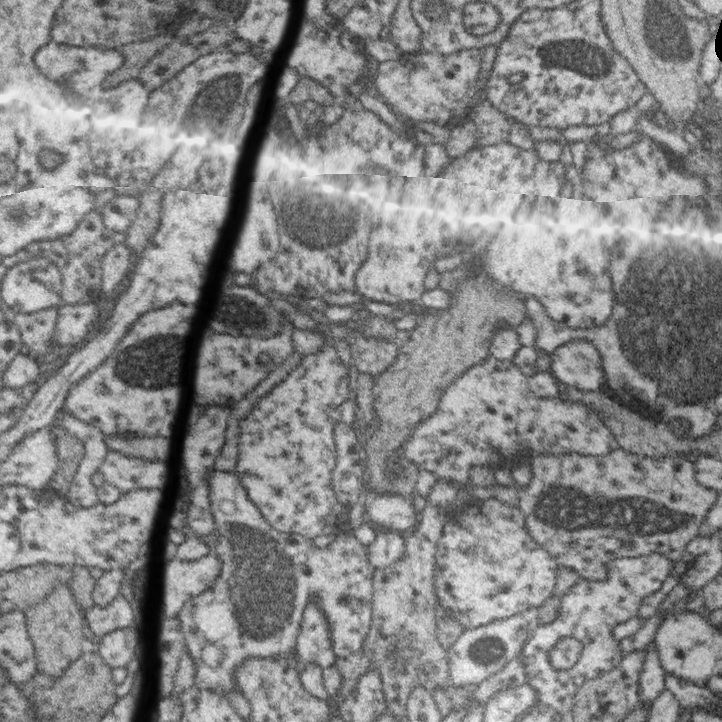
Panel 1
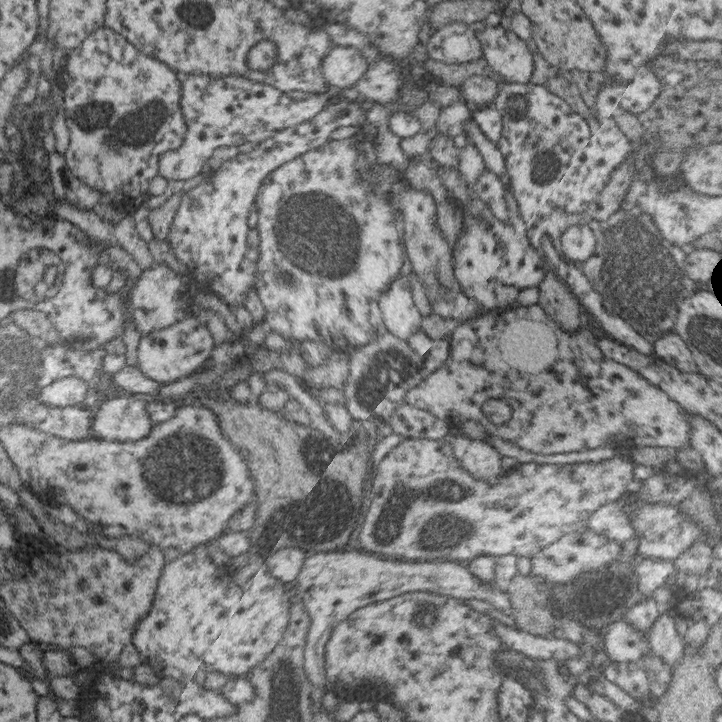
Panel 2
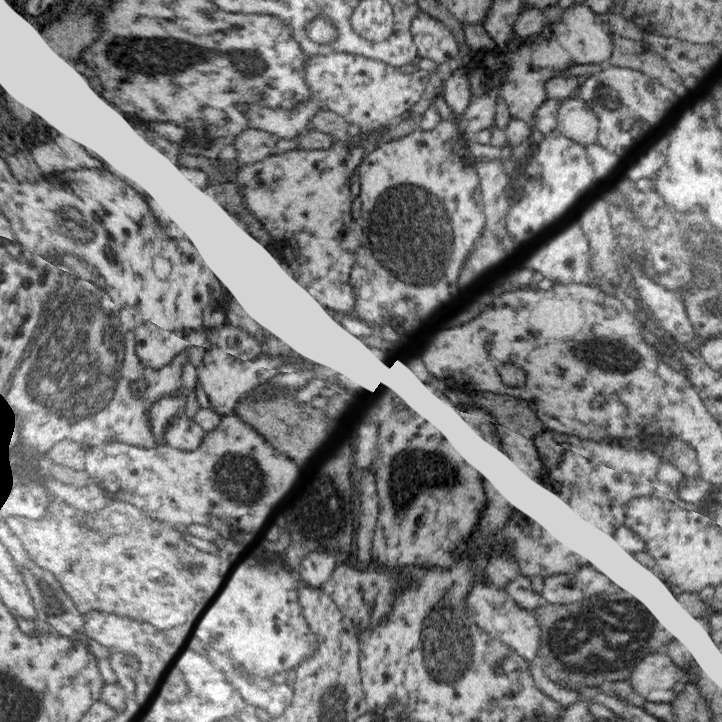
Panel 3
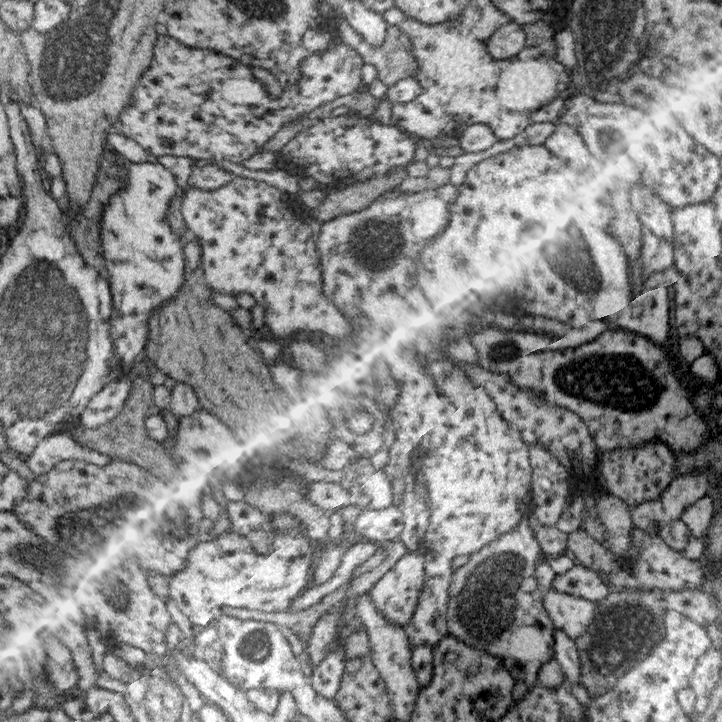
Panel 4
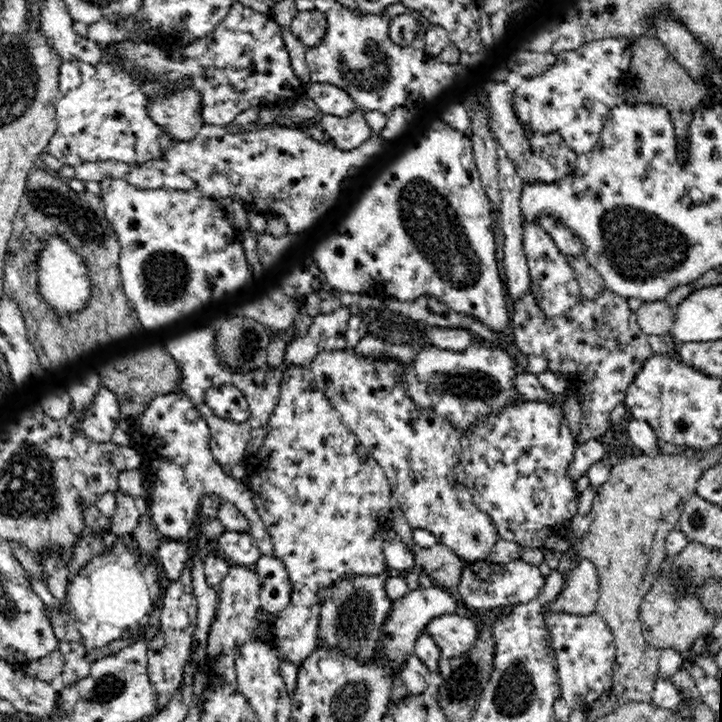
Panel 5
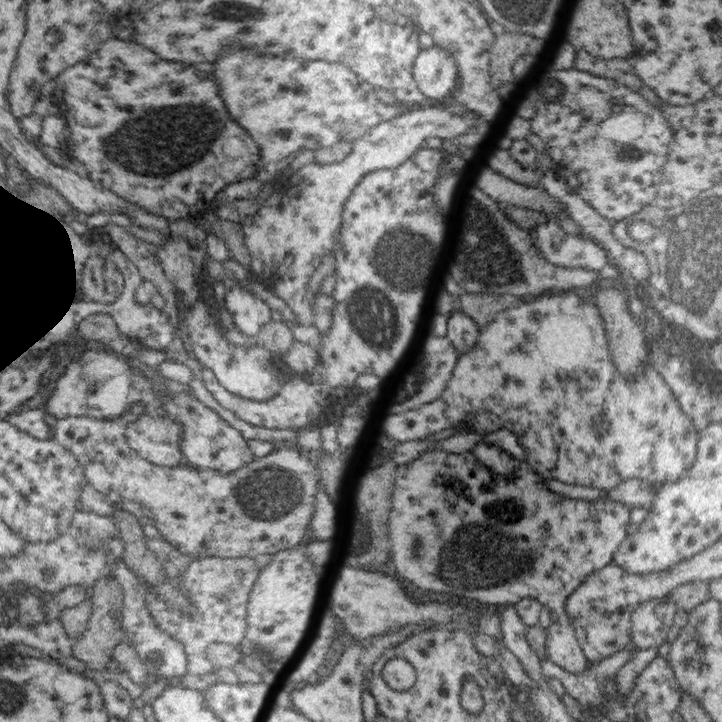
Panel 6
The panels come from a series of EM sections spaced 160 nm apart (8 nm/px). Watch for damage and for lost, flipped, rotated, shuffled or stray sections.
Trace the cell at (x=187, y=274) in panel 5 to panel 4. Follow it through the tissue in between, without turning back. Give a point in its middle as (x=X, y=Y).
(x=256, y=238)

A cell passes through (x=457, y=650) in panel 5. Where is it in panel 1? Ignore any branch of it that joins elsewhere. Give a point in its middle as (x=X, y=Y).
(x=180, y=579)

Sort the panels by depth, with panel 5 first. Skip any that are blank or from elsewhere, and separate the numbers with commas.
5, 4, 1, 3, 2, 6

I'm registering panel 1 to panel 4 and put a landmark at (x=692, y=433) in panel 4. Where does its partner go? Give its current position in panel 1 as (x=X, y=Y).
(x=82, y=398)

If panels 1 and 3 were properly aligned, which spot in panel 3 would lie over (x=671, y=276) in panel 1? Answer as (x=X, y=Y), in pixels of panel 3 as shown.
(x=86, y=319)

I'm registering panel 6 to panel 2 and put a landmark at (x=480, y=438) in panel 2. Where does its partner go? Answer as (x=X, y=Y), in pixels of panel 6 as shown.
(x=509, y=449)

